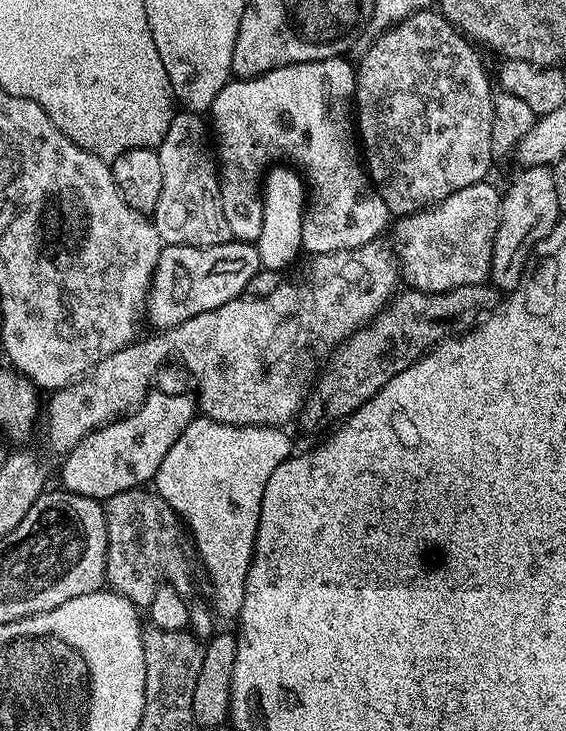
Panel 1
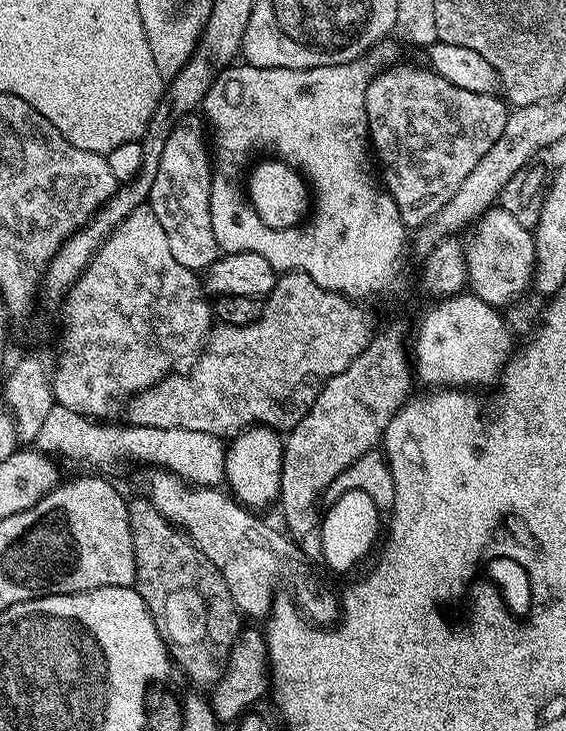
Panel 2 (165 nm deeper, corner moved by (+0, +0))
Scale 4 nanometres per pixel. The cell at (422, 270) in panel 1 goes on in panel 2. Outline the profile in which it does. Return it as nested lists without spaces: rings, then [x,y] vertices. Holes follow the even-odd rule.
[[[499,206],[489,208],[479,218],[474,230],[476,237],[466,244],[467,287],[471,295],[482,298],[482,302],[494,308],[511,306],[532,288],[532,275],[536,269],[536,237]]]

